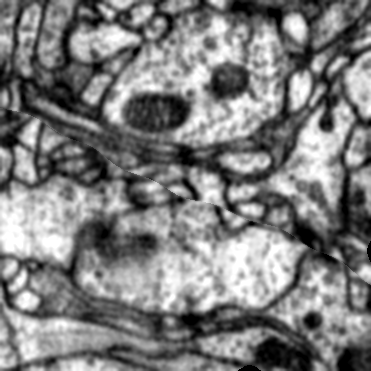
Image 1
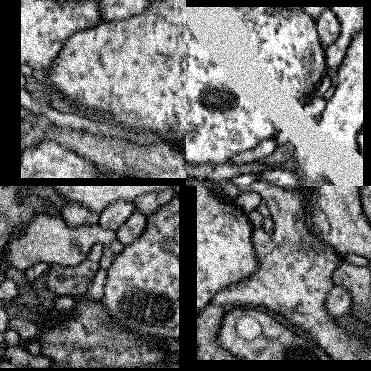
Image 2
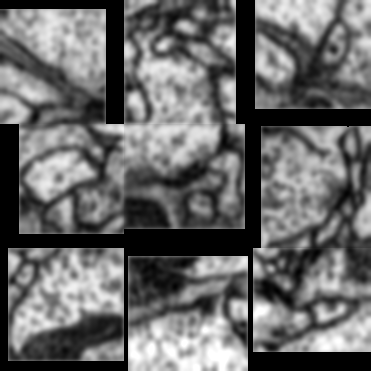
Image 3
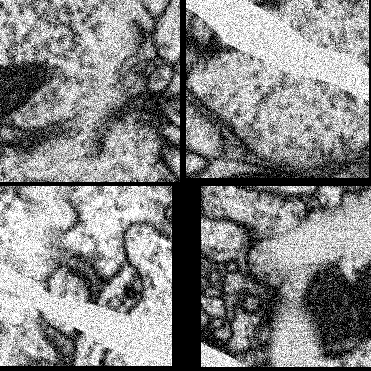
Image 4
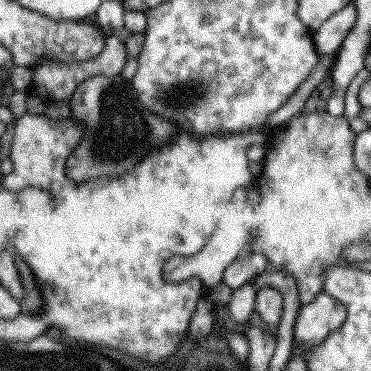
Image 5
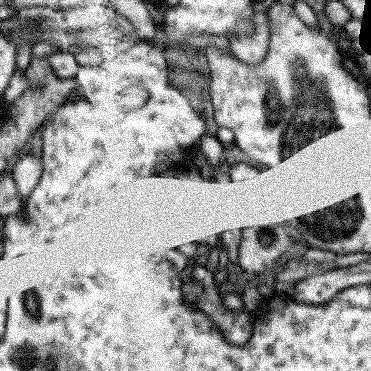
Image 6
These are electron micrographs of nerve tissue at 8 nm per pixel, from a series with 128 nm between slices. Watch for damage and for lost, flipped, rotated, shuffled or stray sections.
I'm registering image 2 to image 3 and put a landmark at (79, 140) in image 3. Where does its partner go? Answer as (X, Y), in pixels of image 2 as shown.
(45, 217)

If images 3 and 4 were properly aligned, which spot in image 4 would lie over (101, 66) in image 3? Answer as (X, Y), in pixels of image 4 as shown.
(299, 124)

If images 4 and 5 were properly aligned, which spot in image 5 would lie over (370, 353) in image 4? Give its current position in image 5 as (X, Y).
(157, 179)

